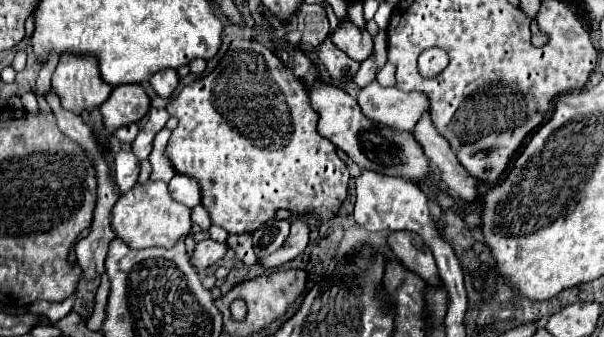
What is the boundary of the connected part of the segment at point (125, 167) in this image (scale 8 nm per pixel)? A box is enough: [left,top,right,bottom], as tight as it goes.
[115,152,139,192]

